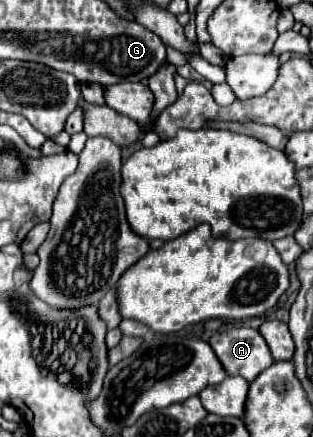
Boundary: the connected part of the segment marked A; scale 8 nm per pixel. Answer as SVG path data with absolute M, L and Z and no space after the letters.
M233 327L225 333L213 335L209 345L213 347L227 375L241 375L249 383L261 371L273 365L269 347L257 329Z

